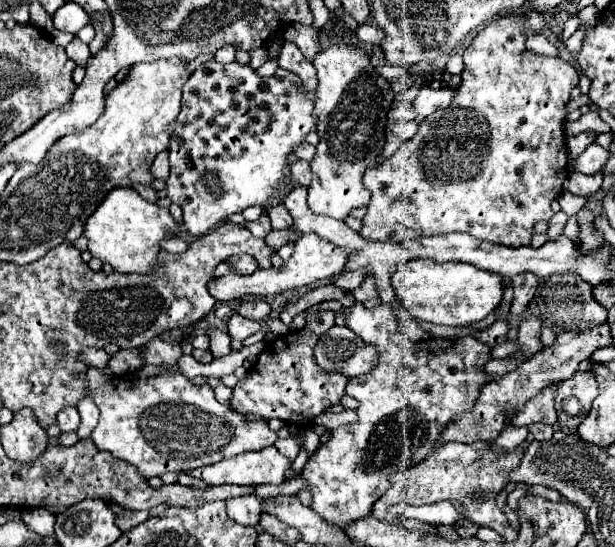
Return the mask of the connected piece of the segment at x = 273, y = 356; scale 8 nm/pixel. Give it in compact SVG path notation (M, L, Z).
M322 310L314 314L306 326L298 332L288 332L272 342L256 358L254 366L234 388L230 396L230 406L238 414L256 414L260 418L278 418L288 426L298 426L300 430L314 426L316 416L320 416L326 408L340 402L344 396L344 388L348 378L340 374L320 372L318 364L314 364L314 344L320 334L334 326L334 312Z

